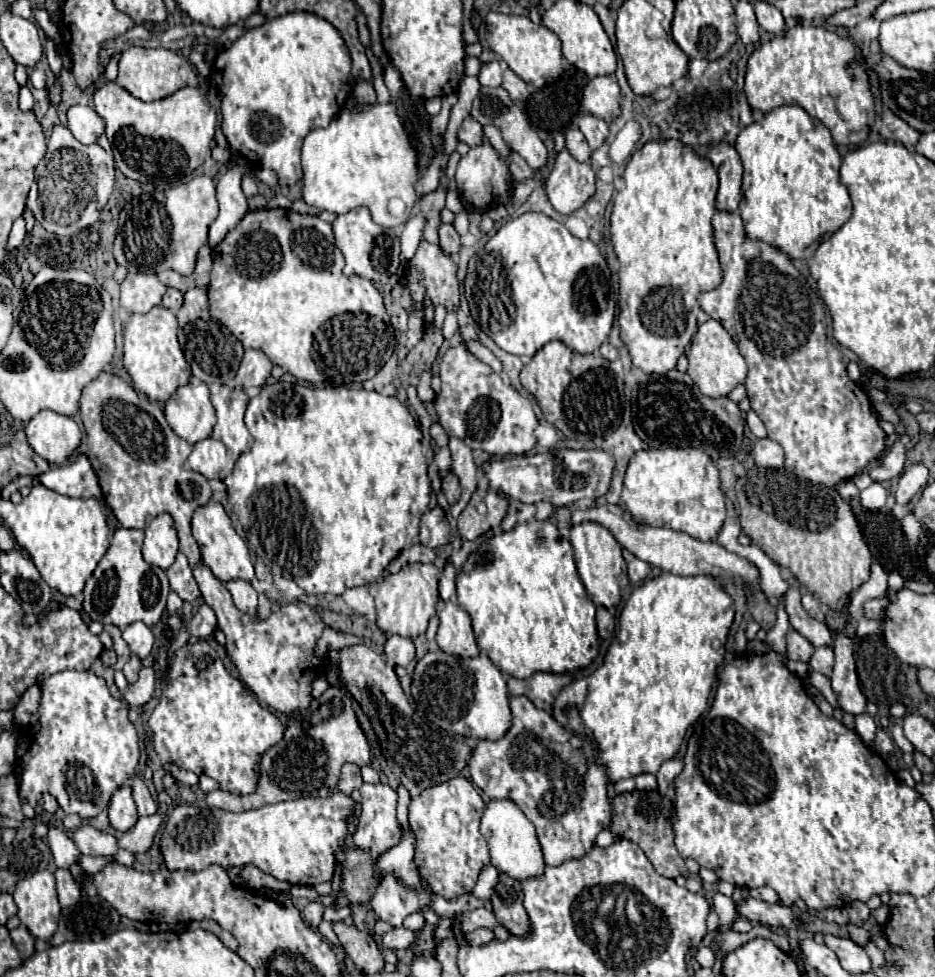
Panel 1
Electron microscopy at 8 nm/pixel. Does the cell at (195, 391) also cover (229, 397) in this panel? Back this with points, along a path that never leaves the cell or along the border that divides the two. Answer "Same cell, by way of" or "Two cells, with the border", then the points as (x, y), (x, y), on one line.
Two cells, with the border (211, 393), (209, 397), (212, 401), (212, 404), (214, 405), (217, 416), (217, 422), (214, 426), (211, 437)

